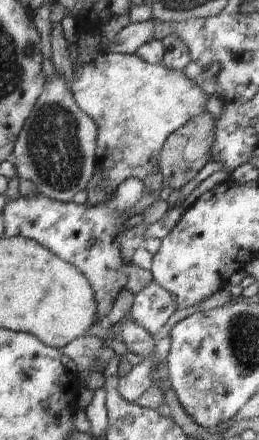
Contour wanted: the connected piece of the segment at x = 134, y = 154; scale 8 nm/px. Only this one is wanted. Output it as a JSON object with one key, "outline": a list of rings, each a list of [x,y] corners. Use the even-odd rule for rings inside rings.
{"outline":[[[84,48],[78,52],[78,61],[73,63],[73,79],[71,93],[74,100],[92,120],[97,128],[97,160],[96,176],[92,183],[88,183],[86,204],[94,206],[99,202],[106,202],[115,188],[127,178],[138,178],[143,184],[144,193],[140,200],[127,213],[127,218],[143,212],[160,199],[160,191],[166,186],[160,175],[159,156],[166,139],[175,130],[184,126],[191,118],[210,109],[210,96],[207,96],[191,79],[186,78],[182,71],[166,68],[162,62],[150,64],[142,60],[136,53],[123,55],[122,53],[102,53]]]}

